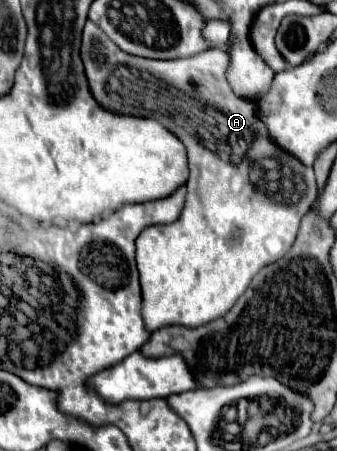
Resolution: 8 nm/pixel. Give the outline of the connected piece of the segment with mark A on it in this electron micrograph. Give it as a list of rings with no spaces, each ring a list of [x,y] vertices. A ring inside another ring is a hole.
[[[87,21],[83,29],[81,57],[91,93],[105,109],[121,115],[153,117],[177,135],[189,153],[191,175],[187,181],[185,207],[179,219],[167,225],[151,225],[137,237],[137,269],[141,277],[143,319],[147,329],[157,331],[165,325],[199,327],[207,321],[223,317],[243,295],[251,279],[291,249],[297,237],[299,221],[317,197],[313,169],[299,163],[299,159],[293,159],[287,151],[273,143],[255,101],[241,99],[231,91],[231,85],[225,79],[229,67],[229,57],[225,53],[217,53],[213,49],[195,57],[171,61],[135,57],[115,47],[99,25]],[[185,213],[193,219],[185,219]]]

